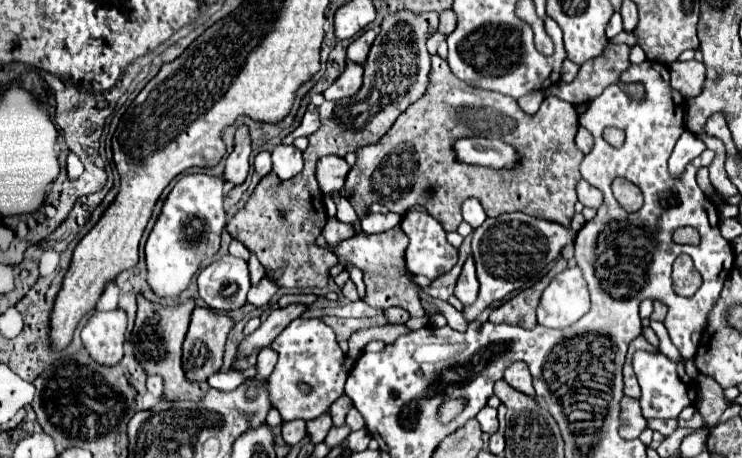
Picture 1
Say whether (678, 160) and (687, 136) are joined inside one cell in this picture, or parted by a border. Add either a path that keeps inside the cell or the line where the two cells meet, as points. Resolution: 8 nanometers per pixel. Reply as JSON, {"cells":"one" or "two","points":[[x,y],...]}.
{"cells":"one","points":[[679,148]]}

